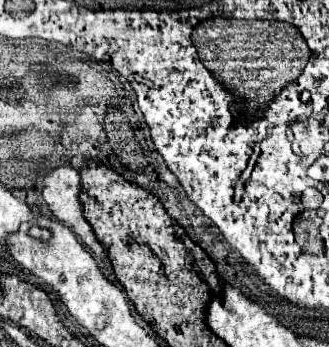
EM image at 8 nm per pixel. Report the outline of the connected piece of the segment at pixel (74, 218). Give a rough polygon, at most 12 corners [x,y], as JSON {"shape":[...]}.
{"shape":[[59,166],[43,180],[43,200],[57,220],[101,260],[83,218],[79,174]]}

